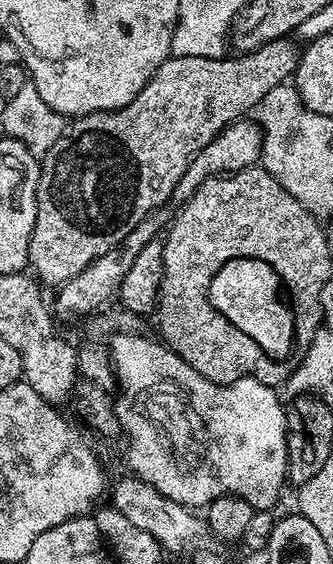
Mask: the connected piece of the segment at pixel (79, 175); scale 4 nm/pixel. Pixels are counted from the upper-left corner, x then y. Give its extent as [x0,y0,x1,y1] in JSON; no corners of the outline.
[28,36,302,287]

